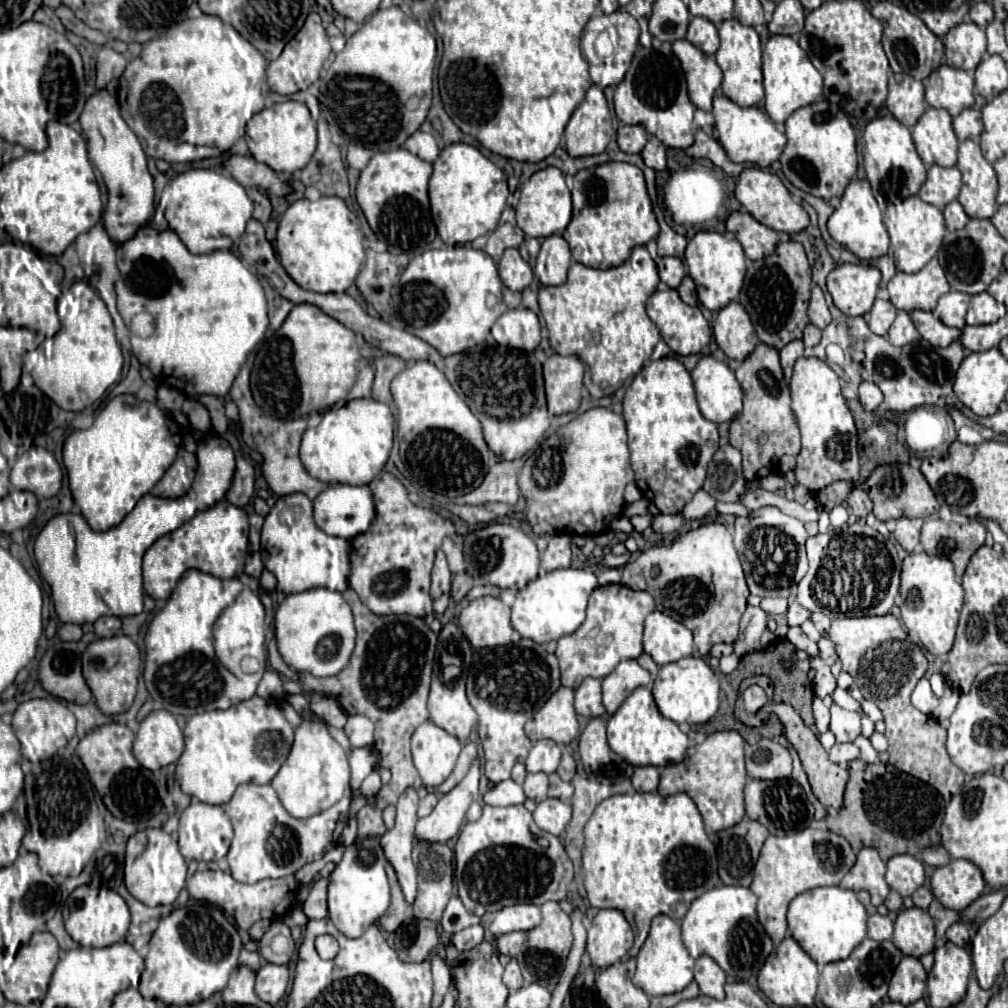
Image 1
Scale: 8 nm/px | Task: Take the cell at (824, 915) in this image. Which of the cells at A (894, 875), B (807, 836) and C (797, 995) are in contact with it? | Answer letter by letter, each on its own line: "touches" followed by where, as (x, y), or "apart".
A: apart
B: touches (792, 900)
C: touches (804, 950)

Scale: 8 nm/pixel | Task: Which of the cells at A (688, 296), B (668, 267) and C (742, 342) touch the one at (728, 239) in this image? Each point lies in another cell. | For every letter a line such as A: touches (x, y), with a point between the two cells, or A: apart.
A: touches (695, 288)
B: touches (685, 267)
C: touches (726, 304)

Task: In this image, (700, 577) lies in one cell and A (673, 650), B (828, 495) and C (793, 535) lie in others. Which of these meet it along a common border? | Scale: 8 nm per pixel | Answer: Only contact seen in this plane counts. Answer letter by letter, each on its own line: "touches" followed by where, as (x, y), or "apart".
A: touches (679, 622)
B: apart
C: touches (740, 561)

